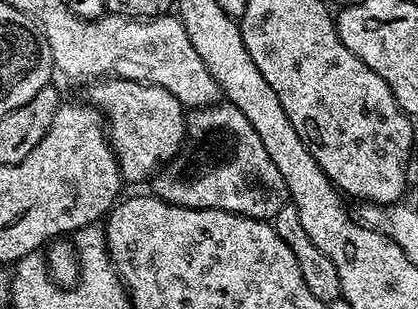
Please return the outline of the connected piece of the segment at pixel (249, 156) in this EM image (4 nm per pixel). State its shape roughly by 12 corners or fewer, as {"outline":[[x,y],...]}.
{"outline":[[228,102],[188,113],[152,195],[266,222],[290,203]]}

